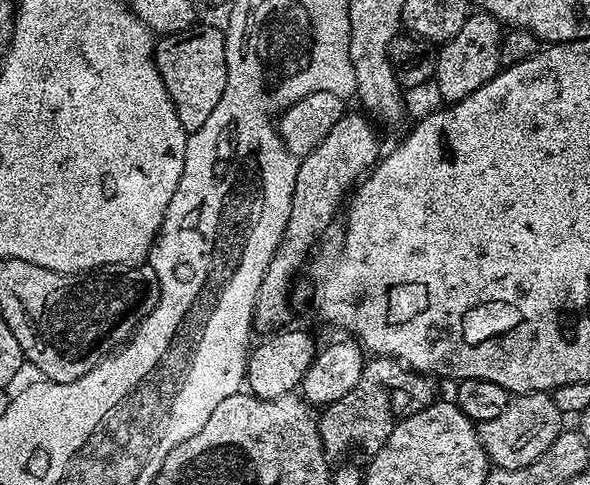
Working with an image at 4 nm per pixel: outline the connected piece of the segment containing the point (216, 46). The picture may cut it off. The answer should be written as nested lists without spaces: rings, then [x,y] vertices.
[[[199,26],[179,30],[175,34],[162,35],[154,43],[155,67],[177,108],[177,116],[188,134],[195,134],[217,108],[221,92],[225,92],[227,69],[225,68],[224,31],[215,26]]]

